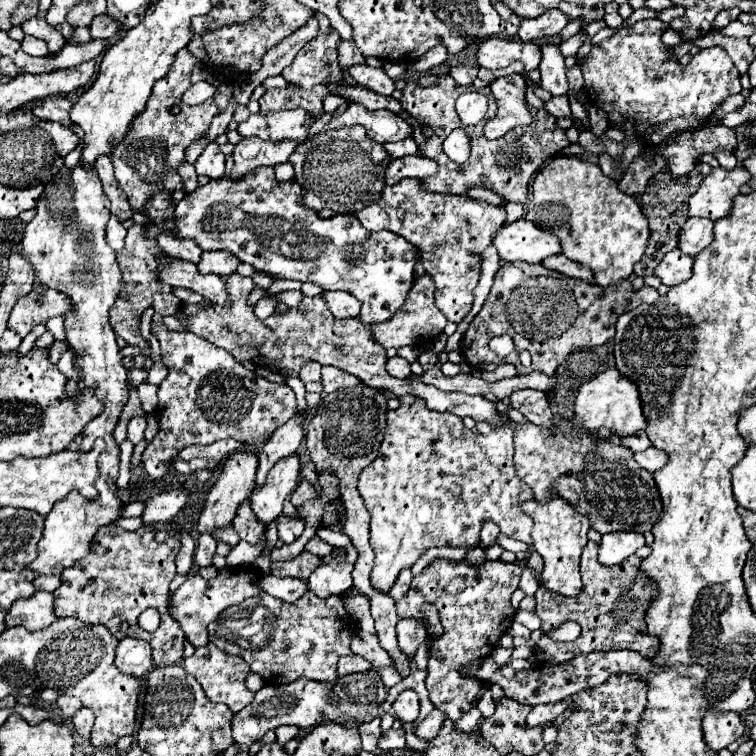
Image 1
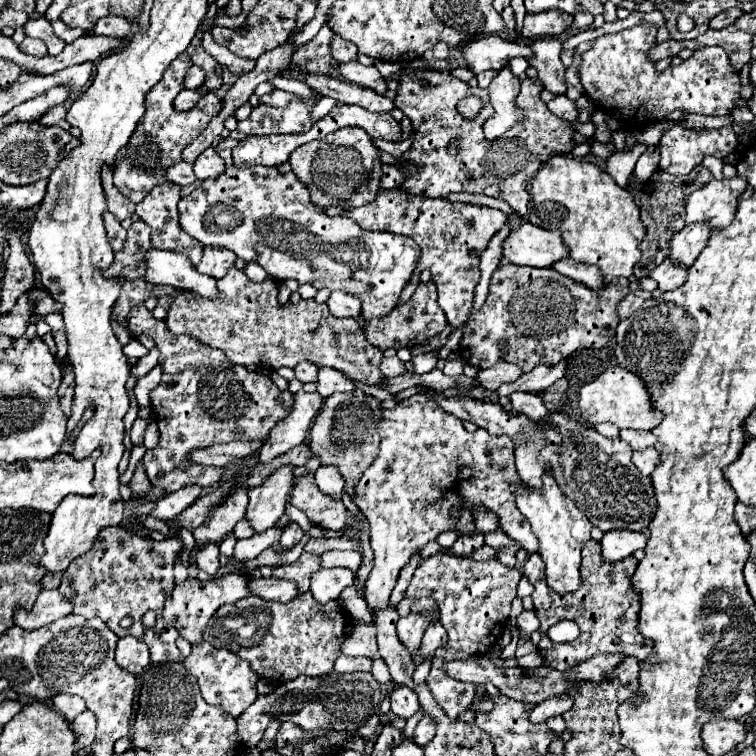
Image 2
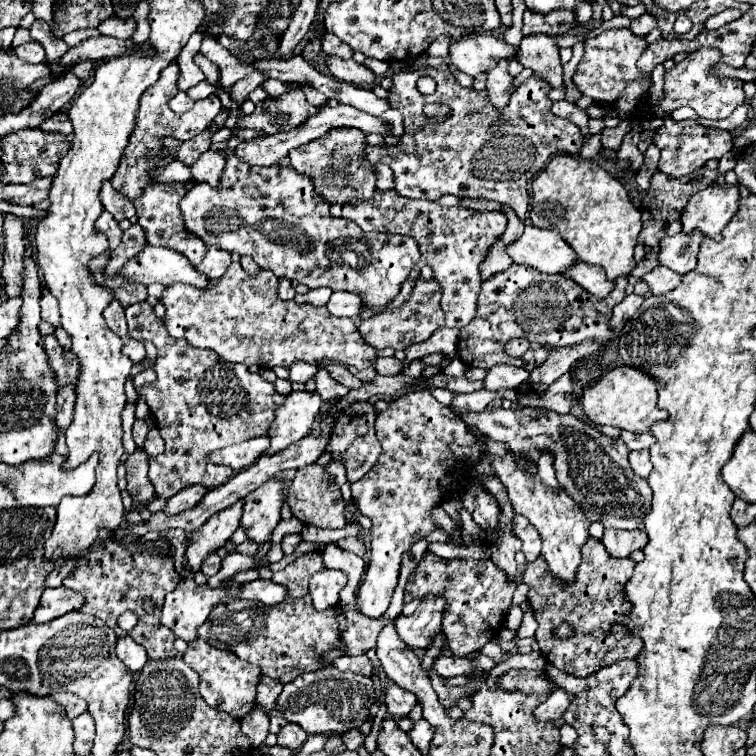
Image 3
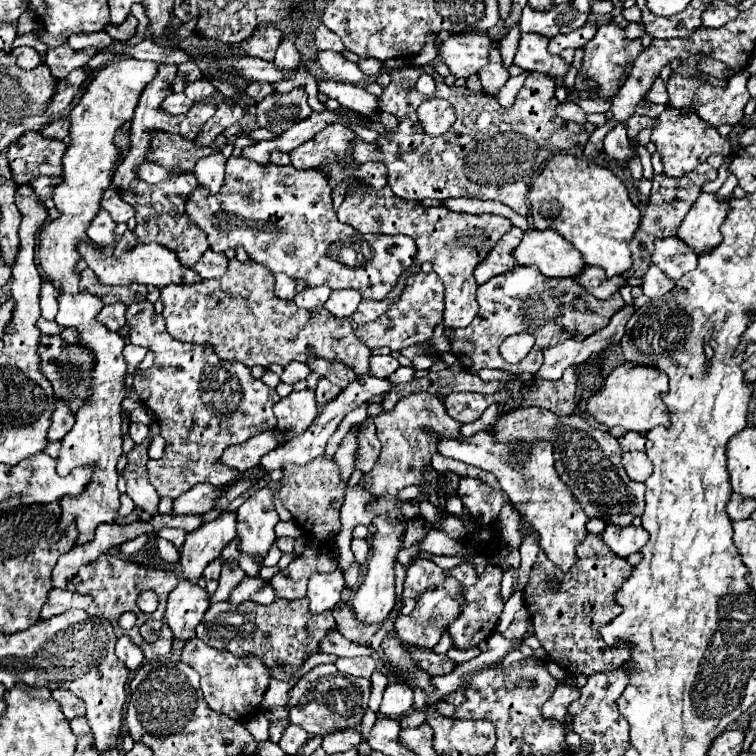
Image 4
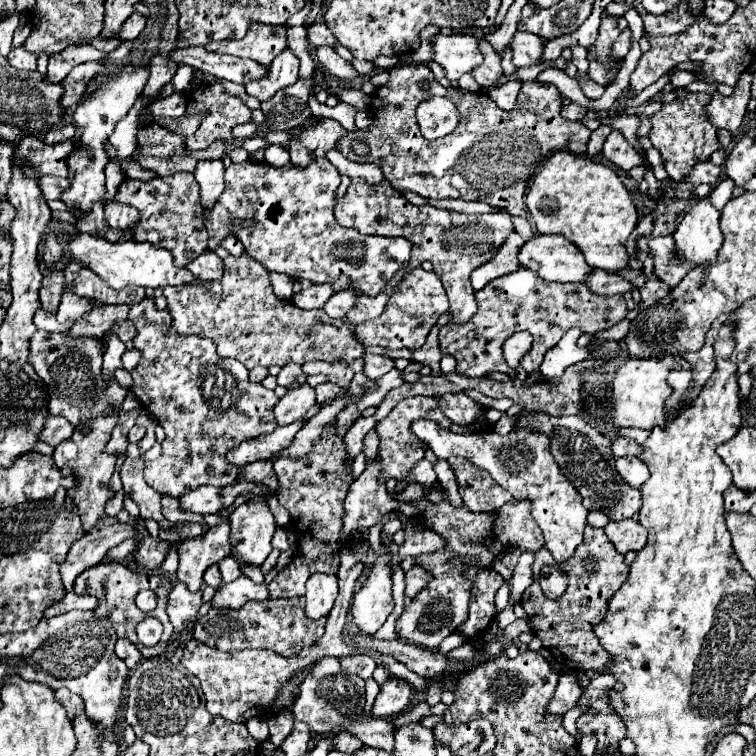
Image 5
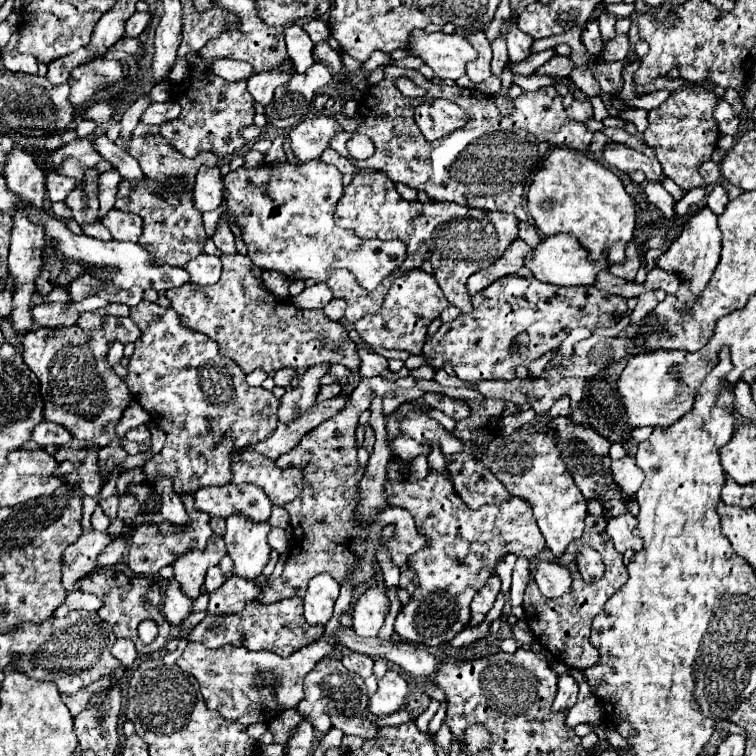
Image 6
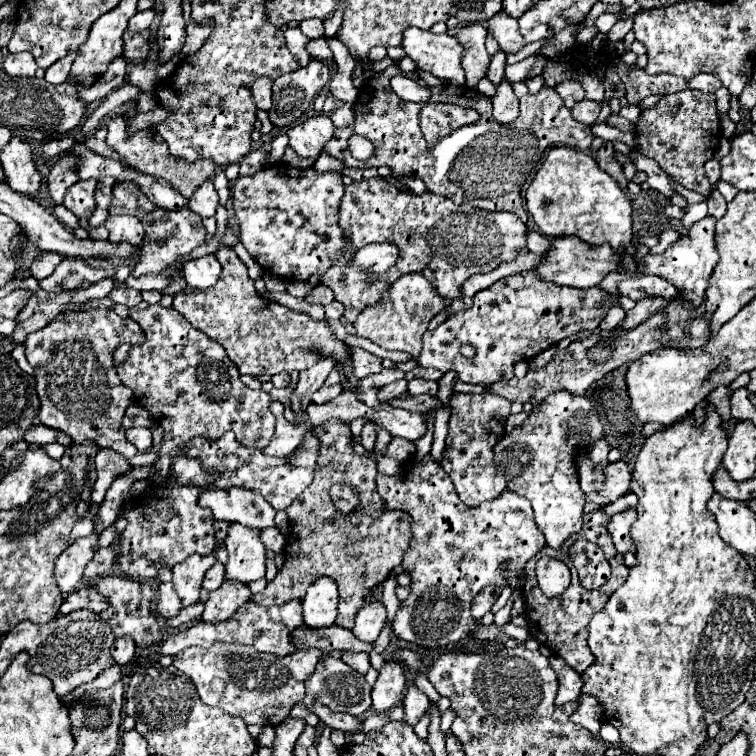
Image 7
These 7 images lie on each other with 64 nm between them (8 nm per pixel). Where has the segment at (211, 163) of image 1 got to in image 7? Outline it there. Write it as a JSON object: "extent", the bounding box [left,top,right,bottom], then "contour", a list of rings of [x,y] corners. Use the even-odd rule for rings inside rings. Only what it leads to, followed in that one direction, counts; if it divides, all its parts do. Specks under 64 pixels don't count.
{"extent":[188,180,218,218],"contour":[[[206,180],[204,184],[200,184],[200,188],[196,188],[196,192],[192,194],[192,198],[188,202],[188,208],[192,208],[202,218],[216,214],[216,208],[218,208],[218,192],[216,192],[212,180]]]}

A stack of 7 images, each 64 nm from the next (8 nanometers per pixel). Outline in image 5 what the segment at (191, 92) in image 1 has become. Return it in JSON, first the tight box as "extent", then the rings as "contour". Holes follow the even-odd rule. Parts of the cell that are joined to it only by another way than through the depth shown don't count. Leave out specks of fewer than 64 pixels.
{"extent":[150,92,186,118],"contour":[[[174,92],[166,98],[160,98],[156,100],[156,104],[152,104],[150,108],[150,114],[152,116],[172,116],[172,118],[180,118],[186,114],[186,96],[180,94],[180,92]]]}

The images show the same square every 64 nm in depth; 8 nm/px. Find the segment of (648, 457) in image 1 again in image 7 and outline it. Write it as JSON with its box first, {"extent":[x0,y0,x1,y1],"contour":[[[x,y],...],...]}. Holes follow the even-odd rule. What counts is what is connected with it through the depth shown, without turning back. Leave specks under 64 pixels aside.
{"extent":[586,460,632,506],"contour":[[[624,460],[608,464],[604,474],[606,474],[604,490],[586,495],[587,501],[598,504],[598,506],[606,506],[610,502],[616,502],[620,496],[630,492],[630,484],[632,484],[632,470]]]}

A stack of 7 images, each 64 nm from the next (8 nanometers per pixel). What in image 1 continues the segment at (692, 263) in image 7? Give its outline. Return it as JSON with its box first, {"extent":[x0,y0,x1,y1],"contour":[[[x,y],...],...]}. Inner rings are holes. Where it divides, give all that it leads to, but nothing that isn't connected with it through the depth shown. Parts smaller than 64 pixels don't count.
{"extent":[688,164,752,220],"contour":[[[738,164],[734,170],[712,168],[712,172],[702,180],[696,194],[688,200],[688,214],[690,216],[704,216],[710,220],[720,220],[728,216],[732,208],[734,196],[740,188],[750,182],[752,174]]]}

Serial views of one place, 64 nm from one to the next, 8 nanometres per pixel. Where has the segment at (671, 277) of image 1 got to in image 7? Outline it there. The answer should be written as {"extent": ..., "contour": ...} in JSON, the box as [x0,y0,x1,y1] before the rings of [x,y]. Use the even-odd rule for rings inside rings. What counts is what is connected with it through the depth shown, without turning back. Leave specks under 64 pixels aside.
{"extent":[617,298,664,330],"contour":[[[644,298],[644,300],[638,300],[636,306],[630,312],[626,312],[626,318],[617,327],[622,330],[636,328],[644,320],[648,320],[654,312],[658,312],[662,306],[664,306],[664,300],[660,300],[660,298]]]}

